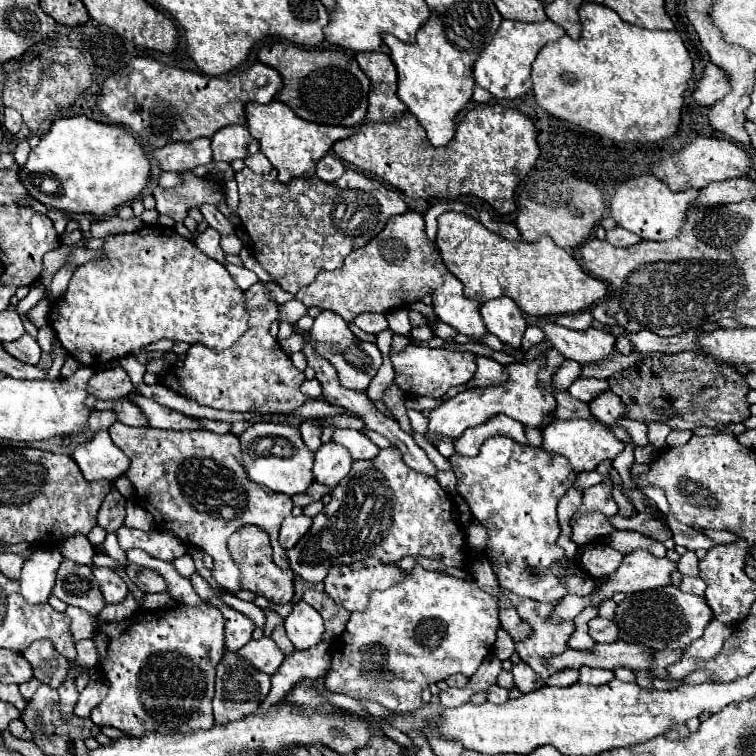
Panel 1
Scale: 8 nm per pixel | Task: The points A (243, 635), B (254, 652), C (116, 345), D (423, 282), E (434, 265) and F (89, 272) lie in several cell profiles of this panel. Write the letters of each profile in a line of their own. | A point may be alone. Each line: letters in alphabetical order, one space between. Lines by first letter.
A
B
C F
D E

